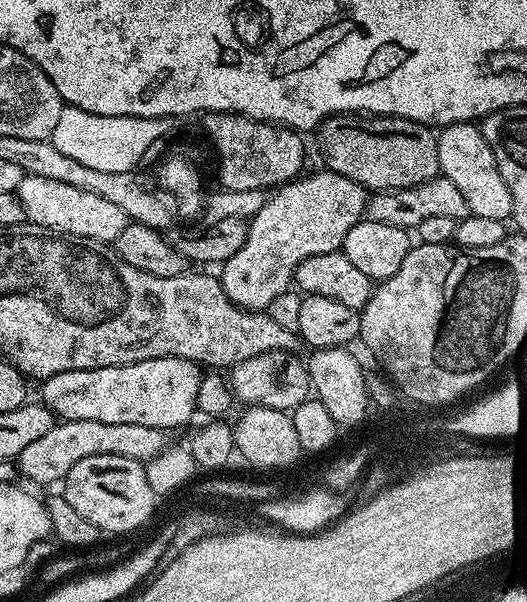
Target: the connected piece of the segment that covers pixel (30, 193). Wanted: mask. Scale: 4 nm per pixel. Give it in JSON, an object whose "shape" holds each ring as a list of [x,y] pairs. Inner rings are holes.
{"shape":[[[25,175],[24,181],[16,187],[22,206],[26,210],[31,223],[47,228],[53,234],[67,234],[81,236],[91,240],[114,242],[118,234],[122,234],[130,220],[122,209],[107,201],[98,194],[82,190],[66,182],[55,181],[53,178],[44,178]]]}

